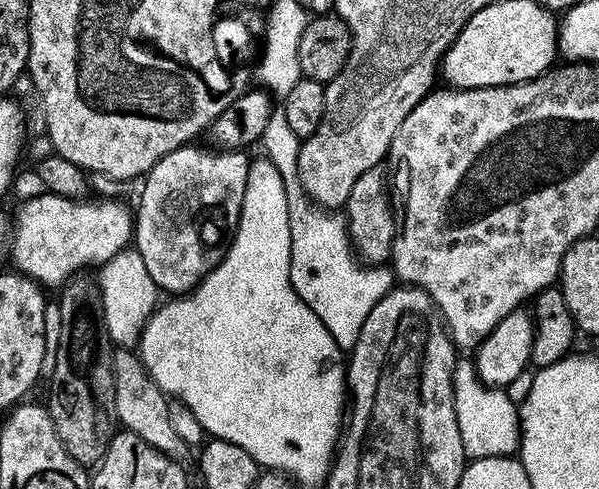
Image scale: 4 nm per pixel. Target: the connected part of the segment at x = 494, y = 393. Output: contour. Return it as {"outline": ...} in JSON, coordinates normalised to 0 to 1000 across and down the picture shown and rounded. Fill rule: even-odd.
{"outline":[[[790,738],[758,742],[758,832],[780,939],[860,930],[870,906],[870,853],[861,822],[840,791],[820,791],[800,773]]]}

